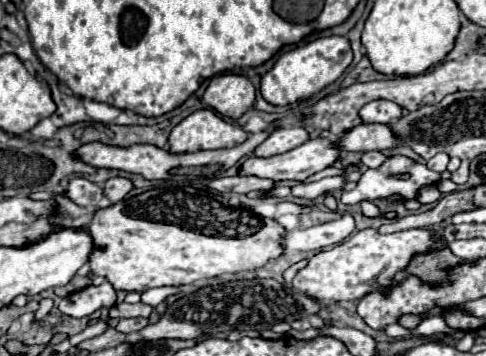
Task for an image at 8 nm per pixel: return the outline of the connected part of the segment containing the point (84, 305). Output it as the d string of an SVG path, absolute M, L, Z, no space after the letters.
M103 282L99 286L87 286L63 298L59 302L59 310L71 318L91 316L99 308L113 308L117 304L117 292L111 282Z

